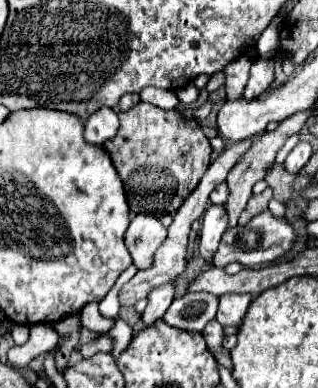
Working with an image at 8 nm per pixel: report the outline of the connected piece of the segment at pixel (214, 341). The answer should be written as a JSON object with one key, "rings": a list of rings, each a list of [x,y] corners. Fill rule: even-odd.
{"rings":[[[211,320],[202,331],[202,335],[211,349],[211,353],[215,355],[215,359],[231,371],[231,359],[227,355],[227,351],[221,347],[221,339],[224,339],[223,326],[216,320]]]}

